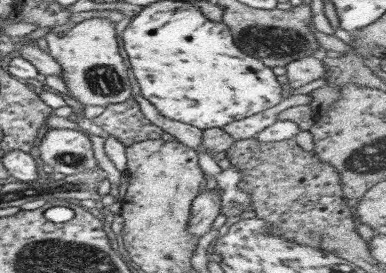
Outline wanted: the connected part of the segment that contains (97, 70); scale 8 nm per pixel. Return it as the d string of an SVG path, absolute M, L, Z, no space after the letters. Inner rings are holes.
M88 18L63 34L46 33L48 53L62 67L62 81L71 96L81 104L108 106L130 97L130 82L124 60L118 52L115 23L106 18ZM118 60L118 64L112 64Z

